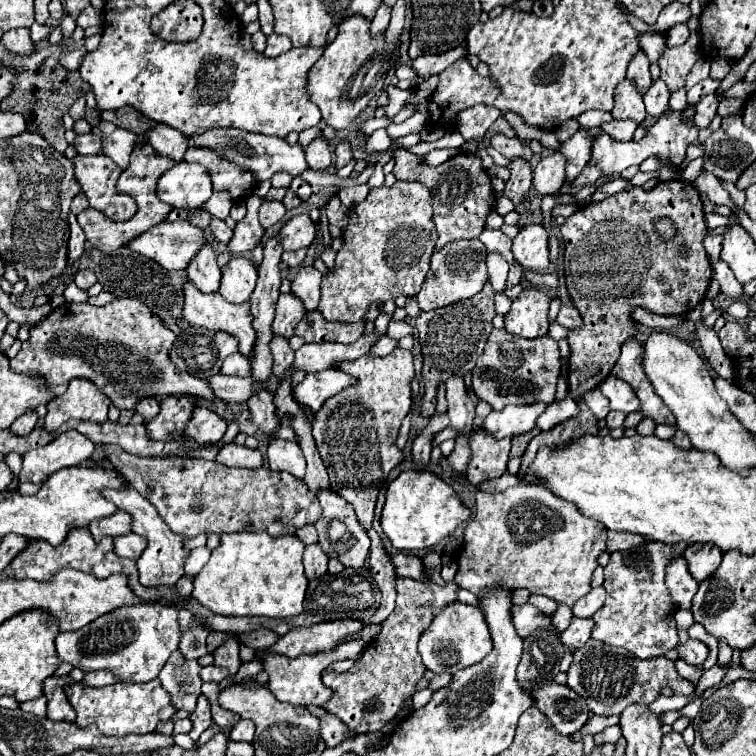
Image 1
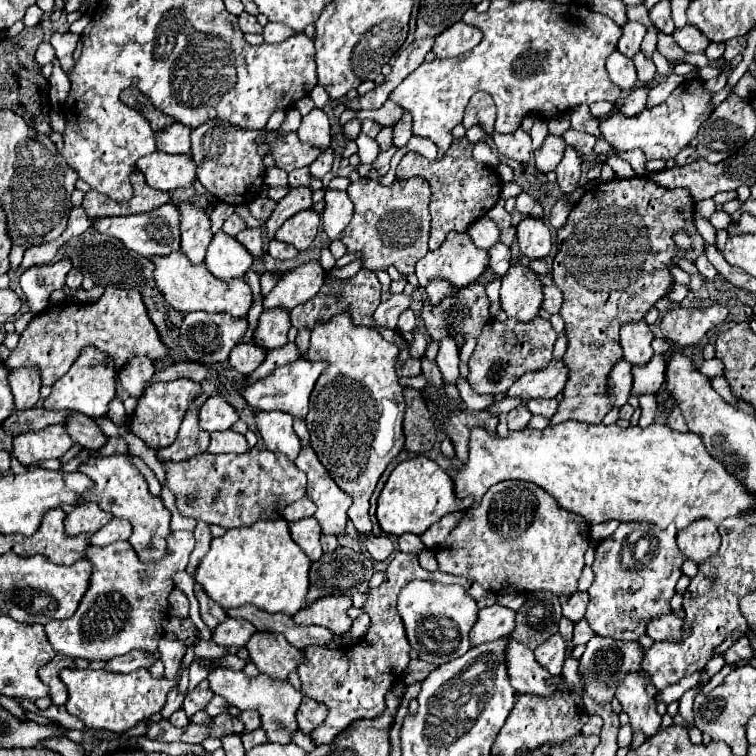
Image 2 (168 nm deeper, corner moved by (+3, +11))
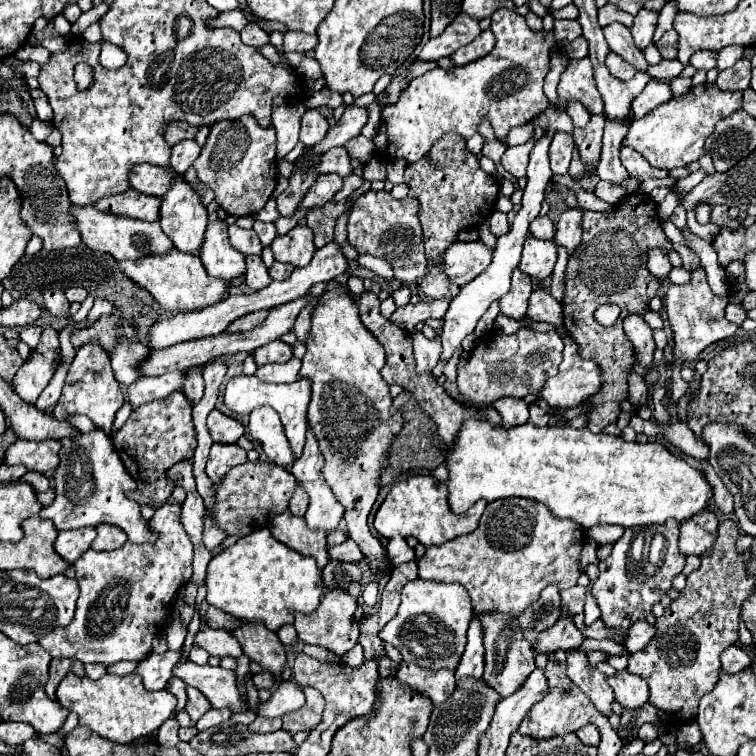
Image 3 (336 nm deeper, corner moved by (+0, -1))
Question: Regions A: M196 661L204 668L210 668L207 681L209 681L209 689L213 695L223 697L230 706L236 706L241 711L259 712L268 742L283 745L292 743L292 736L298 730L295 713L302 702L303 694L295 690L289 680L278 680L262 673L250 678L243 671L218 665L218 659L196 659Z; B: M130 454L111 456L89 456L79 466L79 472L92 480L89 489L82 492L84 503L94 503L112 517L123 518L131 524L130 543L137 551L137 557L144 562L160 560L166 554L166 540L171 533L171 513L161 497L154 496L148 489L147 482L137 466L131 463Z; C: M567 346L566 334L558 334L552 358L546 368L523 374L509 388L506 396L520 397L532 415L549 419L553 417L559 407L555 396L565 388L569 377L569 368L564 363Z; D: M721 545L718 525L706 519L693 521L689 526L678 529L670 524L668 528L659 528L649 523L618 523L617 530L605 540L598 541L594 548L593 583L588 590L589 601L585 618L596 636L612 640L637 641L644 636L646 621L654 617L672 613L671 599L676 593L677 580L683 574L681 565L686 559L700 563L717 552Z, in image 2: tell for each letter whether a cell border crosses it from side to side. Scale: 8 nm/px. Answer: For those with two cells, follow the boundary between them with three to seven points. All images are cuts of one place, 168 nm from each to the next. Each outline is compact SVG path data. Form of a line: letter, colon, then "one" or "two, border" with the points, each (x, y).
A: one
B: one
C: two, border (554, 399), (532, 398), (526, 405)
D: two, border (678, 529), (675, 534), (675, 543), (686, 558)

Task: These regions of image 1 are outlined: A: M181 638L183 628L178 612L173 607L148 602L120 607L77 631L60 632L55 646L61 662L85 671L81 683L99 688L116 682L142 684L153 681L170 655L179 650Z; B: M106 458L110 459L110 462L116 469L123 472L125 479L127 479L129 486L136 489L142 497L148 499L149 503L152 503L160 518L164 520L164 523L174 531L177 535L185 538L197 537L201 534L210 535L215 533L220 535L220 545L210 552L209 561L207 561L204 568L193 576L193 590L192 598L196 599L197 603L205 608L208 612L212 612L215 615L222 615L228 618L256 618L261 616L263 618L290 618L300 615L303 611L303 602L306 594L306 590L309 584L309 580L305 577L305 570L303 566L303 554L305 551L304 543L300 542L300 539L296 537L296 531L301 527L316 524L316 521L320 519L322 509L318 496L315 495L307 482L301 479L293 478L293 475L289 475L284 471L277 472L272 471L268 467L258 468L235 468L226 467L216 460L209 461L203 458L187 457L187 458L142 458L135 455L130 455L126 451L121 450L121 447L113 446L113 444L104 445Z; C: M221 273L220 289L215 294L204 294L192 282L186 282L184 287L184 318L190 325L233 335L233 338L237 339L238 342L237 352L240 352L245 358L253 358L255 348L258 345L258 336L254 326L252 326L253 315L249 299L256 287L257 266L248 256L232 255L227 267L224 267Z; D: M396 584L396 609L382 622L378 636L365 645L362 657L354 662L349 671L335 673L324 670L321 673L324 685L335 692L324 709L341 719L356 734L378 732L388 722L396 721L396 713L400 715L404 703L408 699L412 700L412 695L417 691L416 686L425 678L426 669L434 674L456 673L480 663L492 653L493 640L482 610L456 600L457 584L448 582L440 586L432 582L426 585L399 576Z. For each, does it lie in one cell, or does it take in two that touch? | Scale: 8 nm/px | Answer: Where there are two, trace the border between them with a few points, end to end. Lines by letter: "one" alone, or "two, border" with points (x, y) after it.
A: two, border (85, 672), (97, 669), (107, 670), (118, 681)
B: two, border (294, 534), (282, 534), (273, 537), (266, 531), (234, 531), (220, 535)
C: two, border (219, 291), (230, 302), (248, 302)
D: two, border (455, 600), (450, 602), (431, 621), (419, 638), (417, 650), (421, 662), (426, 668)

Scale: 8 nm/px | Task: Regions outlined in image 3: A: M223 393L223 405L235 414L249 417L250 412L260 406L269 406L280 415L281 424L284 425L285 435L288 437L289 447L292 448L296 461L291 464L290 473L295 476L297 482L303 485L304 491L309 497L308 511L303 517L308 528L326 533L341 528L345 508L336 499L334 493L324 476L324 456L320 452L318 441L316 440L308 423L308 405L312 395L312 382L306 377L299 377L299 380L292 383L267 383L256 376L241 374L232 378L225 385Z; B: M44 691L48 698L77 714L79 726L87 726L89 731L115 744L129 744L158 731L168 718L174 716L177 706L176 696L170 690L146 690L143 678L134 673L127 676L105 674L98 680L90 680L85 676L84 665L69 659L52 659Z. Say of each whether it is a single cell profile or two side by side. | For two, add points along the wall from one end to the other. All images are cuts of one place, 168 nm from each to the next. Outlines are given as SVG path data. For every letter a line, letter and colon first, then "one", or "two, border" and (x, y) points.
A: two, border (308, 427), (305, 433), (303, 448), (297, 459)
B: two, border (84, 675), (79, 676), (74, 673), (68, 673), (55, 689), (57, 700)

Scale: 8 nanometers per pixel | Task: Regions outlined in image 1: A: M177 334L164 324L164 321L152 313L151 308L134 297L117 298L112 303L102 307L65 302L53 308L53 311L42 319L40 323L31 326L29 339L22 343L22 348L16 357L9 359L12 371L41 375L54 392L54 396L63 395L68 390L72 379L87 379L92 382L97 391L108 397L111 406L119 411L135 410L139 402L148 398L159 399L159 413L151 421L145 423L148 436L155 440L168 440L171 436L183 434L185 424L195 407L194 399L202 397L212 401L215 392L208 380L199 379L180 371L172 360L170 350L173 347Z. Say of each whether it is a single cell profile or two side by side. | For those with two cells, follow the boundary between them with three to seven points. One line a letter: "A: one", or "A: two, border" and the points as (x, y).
A: two, border (159, 399), (179, 394), (189, 395), (193, 399)

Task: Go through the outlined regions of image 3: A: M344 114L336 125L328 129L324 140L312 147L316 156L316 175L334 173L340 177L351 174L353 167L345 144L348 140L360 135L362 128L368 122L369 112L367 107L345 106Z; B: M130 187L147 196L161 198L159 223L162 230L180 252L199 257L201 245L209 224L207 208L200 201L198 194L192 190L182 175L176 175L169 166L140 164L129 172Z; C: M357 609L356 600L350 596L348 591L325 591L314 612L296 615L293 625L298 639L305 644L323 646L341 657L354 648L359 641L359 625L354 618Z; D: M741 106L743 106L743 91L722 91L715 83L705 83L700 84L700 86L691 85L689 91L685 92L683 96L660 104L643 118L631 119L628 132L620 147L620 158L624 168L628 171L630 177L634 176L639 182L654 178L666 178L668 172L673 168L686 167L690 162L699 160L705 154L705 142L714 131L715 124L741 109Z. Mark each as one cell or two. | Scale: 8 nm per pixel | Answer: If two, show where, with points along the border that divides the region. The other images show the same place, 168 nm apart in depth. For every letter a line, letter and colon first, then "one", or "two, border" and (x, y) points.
A: two, border (344, 146), (337, 145), (331, 147), (316, 157)
B: two, border (177, 175), (167, 191), (160, 197)
C: one
D: two, border (621, 147), (629, 146), (651, 165), (669, 170)

